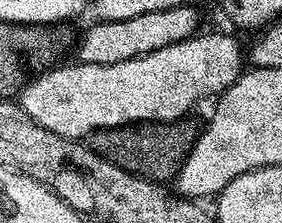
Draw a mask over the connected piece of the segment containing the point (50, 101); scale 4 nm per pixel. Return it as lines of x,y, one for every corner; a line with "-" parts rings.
219,31
203,34
129,61
117,61
117,65
89,65
78,61
72,62
72,67
56,65
36,74
17,99
27,104
27,109
40,123
69,135
99,124
124,122
127,118
149,118
151,122
182,120
194,103
228,91
245,70
244,48
243,51
239,48
233,36

